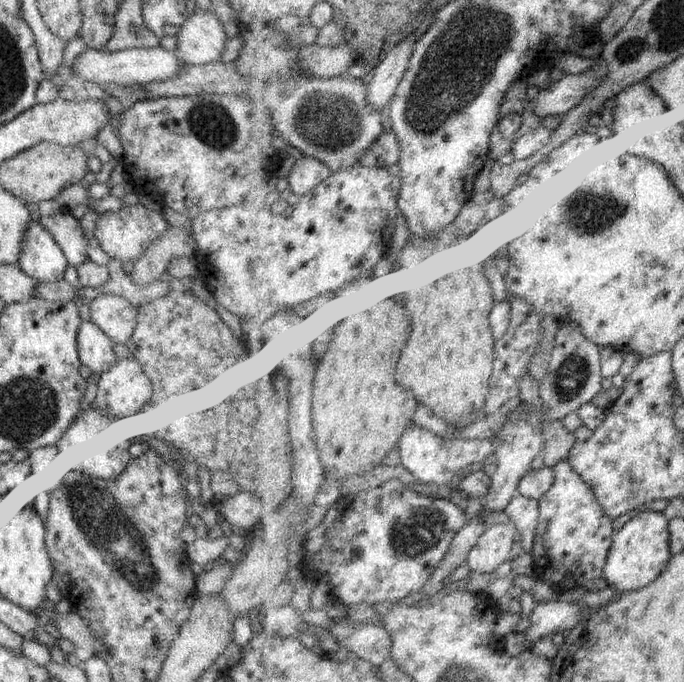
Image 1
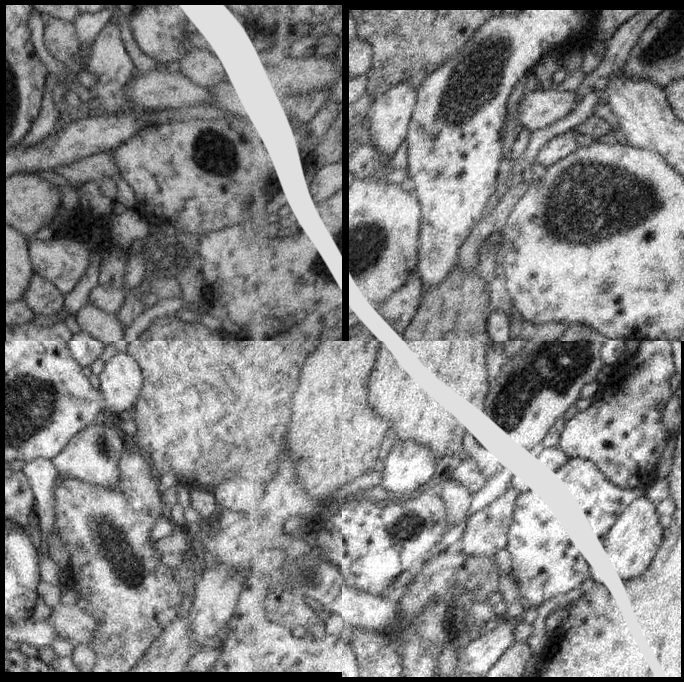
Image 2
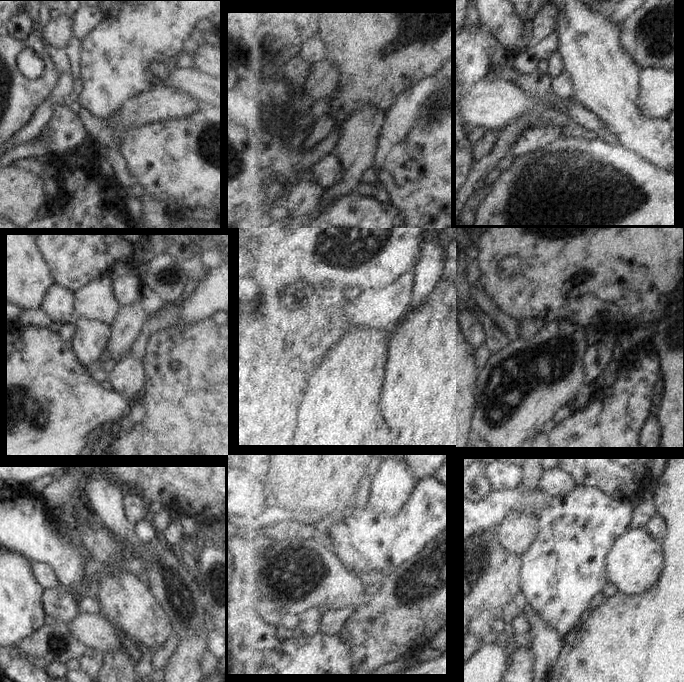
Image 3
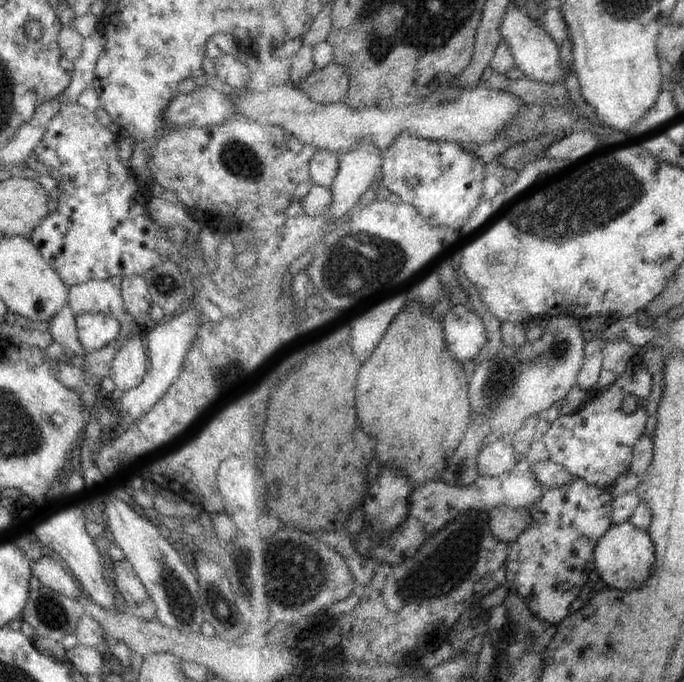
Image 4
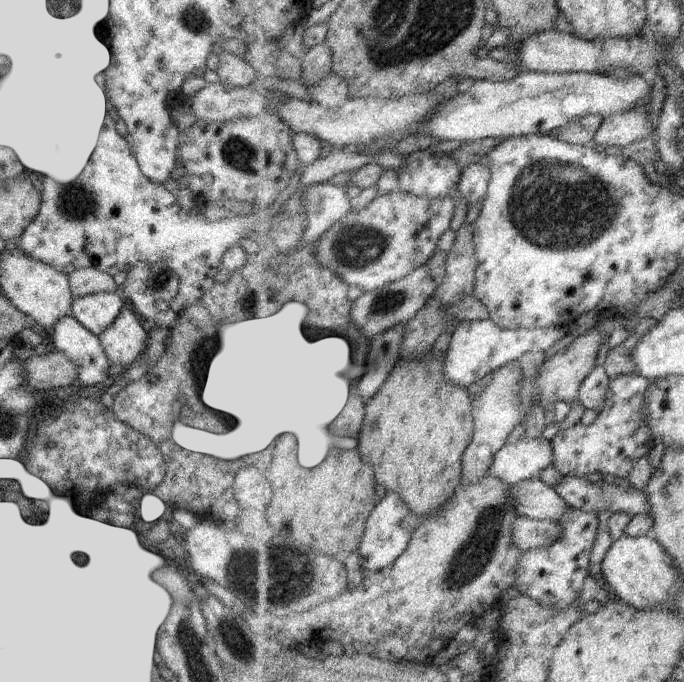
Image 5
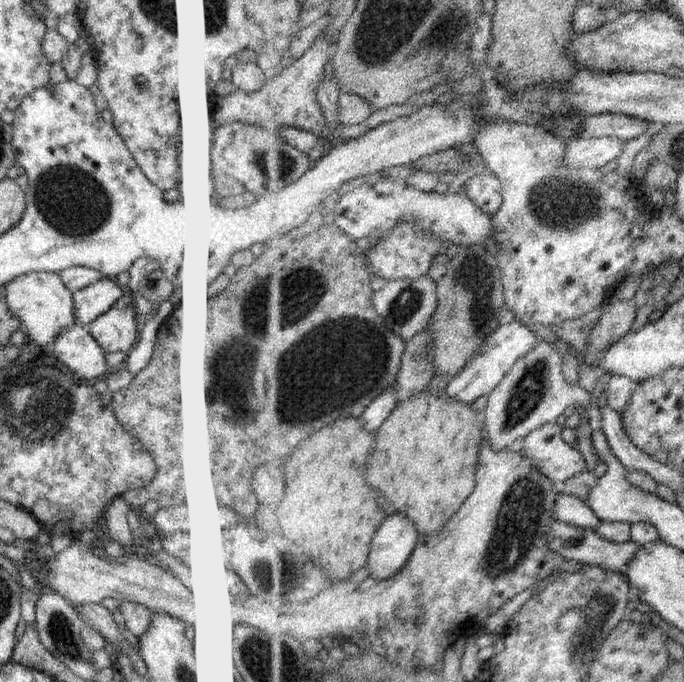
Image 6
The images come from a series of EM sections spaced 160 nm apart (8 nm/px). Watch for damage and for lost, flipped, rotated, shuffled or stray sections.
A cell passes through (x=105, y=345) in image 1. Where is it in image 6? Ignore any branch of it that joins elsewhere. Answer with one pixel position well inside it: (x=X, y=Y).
(x=89, y=303)

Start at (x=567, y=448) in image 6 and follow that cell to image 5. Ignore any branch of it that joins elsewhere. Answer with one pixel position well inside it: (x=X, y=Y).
(x=515, y=462)

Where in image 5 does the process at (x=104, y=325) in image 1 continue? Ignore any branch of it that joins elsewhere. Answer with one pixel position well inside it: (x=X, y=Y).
(x=87, y=281)

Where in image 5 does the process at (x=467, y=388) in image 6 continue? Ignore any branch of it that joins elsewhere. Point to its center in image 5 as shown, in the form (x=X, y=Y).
(x=477, y=348)

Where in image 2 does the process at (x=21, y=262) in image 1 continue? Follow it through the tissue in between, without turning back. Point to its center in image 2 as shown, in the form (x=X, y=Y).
(x=45, y=300)

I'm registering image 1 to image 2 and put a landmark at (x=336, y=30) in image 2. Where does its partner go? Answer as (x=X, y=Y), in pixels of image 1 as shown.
(x=310, y=32)

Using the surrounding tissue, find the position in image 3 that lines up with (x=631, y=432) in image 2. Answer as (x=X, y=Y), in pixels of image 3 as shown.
(x=618, y=440)

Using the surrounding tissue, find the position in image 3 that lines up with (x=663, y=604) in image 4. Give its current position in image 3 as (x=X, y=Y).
(x=672, y=611)

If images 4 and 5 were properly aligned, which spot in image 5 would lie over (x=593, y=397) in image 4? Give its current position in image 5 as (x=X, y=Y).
(x=599, y=407)

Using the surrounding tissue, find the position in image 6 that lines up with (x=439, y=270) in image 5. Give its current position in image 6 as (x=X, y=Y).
(x=453, y=269)

